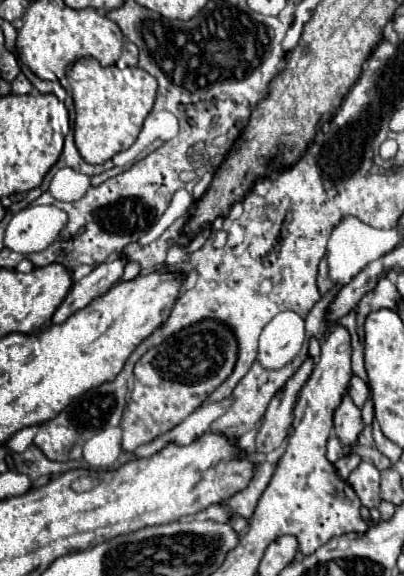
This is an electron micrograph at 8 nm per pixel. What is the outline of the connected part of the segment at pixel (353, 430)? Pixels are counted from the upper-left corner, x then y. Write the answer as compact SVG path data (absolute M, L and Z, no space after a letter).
M349 395L343 397L339 409L335 411L335 433L339 441L343 443L345 449L351 449L357 445L357 437L363 431L363 421L361 421L361 409L351 401Z

